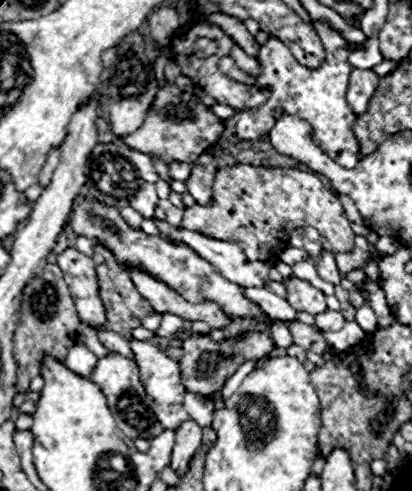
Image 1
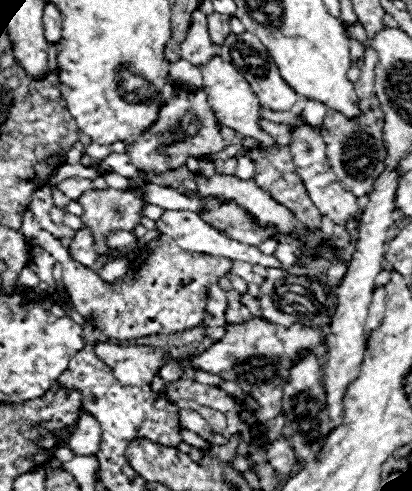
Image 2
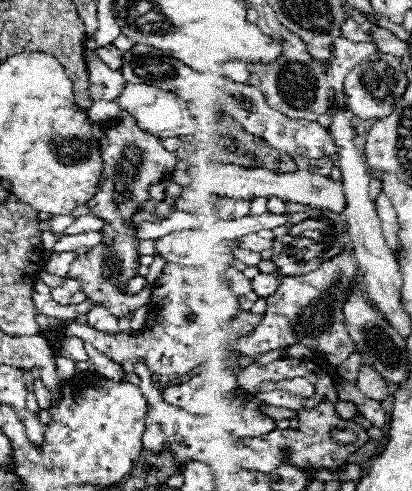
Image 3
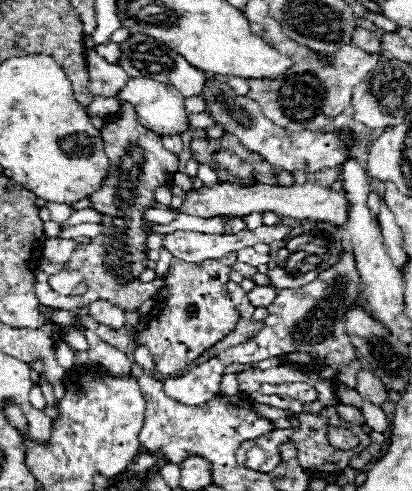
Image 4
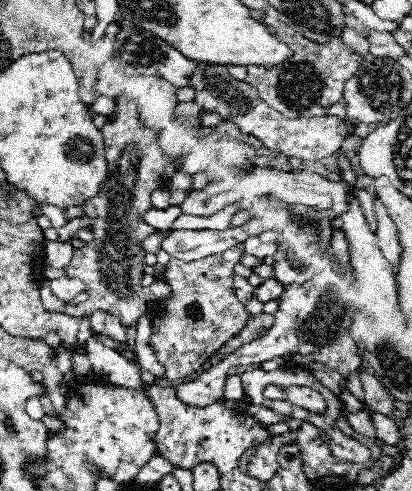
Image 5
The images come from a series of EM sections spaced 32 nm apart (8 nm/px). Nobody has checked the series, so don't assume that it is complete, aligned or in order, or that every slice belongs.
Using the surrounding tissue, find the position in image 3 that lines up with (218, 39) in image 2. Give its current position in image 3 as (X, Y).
(117, 66)

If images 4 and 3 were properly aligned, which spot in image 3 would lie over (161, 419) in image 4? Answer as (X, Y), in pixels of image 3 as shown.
(164, 426)

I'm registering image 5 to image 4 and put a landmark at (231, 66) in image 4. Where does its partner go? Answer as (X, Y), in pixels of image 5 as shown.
(229, 53)

